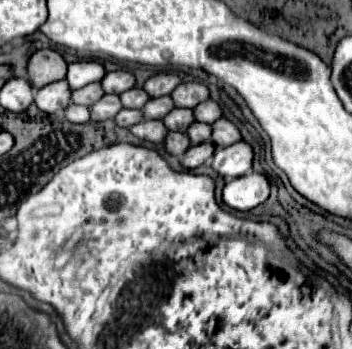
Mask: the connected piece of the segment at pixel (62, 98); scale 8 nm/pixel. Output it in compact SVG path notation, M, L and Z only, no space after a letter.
M56 81L50 83L34 93L34 103L40 111L46 113L58 113L64 111L66 105L70 103L70 87L66 81Z

